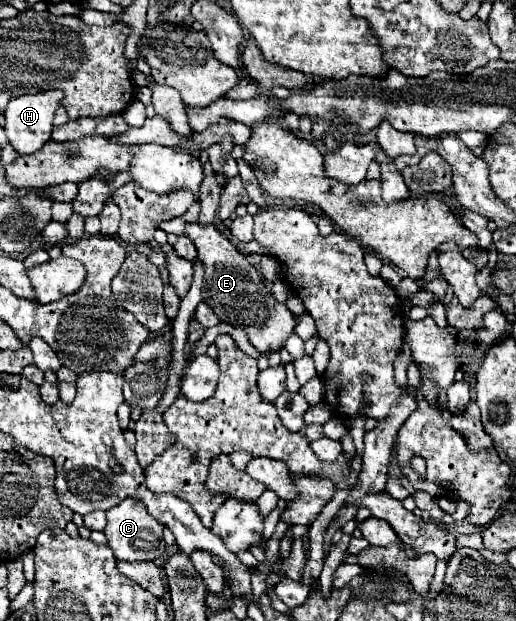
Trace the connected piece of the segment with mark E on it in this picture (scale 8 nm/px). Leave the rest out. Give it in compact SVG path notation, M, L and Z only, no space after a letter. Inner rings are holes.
M197 222L189 224L185 228L185 236L193 240L197 246L199 260L205 264L205 282L203 282L203 302L217 314L221 322L231 324L233 328L241 328L247 332L249 342L259 352L269 352L279 346L285 346L285 340L289 334L293 334L295 328L295 316L293 312L275 300L275 296L267 290L263 276L257 272L257 268L247 260L245 254L241 254L223 234L219 234L213 226L201 228Z

